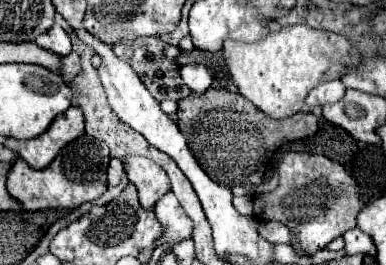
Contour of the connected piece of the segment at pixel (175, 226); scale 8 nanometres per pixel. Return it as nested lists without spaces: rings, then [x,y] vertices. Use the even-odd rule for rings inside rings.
[[[171,190],[155,204],[153,210],[155,210],[157,220],[165,226],[163,238],[157,240],[157,244],[169,244],[169,242],[177,242],[177,240],[191,236],[193,222],[187,218],[187,214],[183,212],[181,204],[177,202],[177,198]]]

